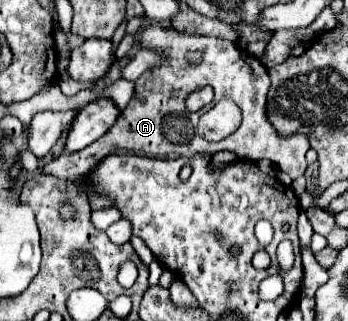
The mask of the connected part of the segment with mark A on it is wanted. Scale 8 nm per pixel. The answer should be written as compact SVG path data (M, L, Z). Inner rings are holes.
M150 19L145 30L141 30L139 34L139 42L143 48L153 48L161 52L167 60L157 68L145 72L135 82L133 100L123 110L121 120L117 120L117 124L113 124L113 128L107 134L103 134L99 140L95 140L93 144L89 144L79 152L63 152L59 158L55 158L43 168L45 174L53 174L57 178L71 182L81 182L87 176L87 172L99 164L101 158L113 154L115 150L135 150L159 158L167 158L167 156L193 158L197 154L213 156L219 150L231 150L243 160L245 158L271 160L281 172L289 174L293 180L305 174L307 170L305 154L309 150L309 140L303 134L279 138L277 132L271 128L271 124L265 120L265 96L269 90L269 76L267 76L267 68L257 58L247 56L245 52L241 54L241 48L237 48L229 40L219 40L211 36L185 36L173 28L167 28ZM187 52L201 52L203 54L201 62L191 64L187 60ZM201 86L211 86L215 90L213 102L201 108L199 112L187 112L187 108L183 106L185 96ZM221 98L229 98L241 108L243 122L237 128L237 132L223 138L221 142L207 142L197 134L197 120L205 110L215 106Z

